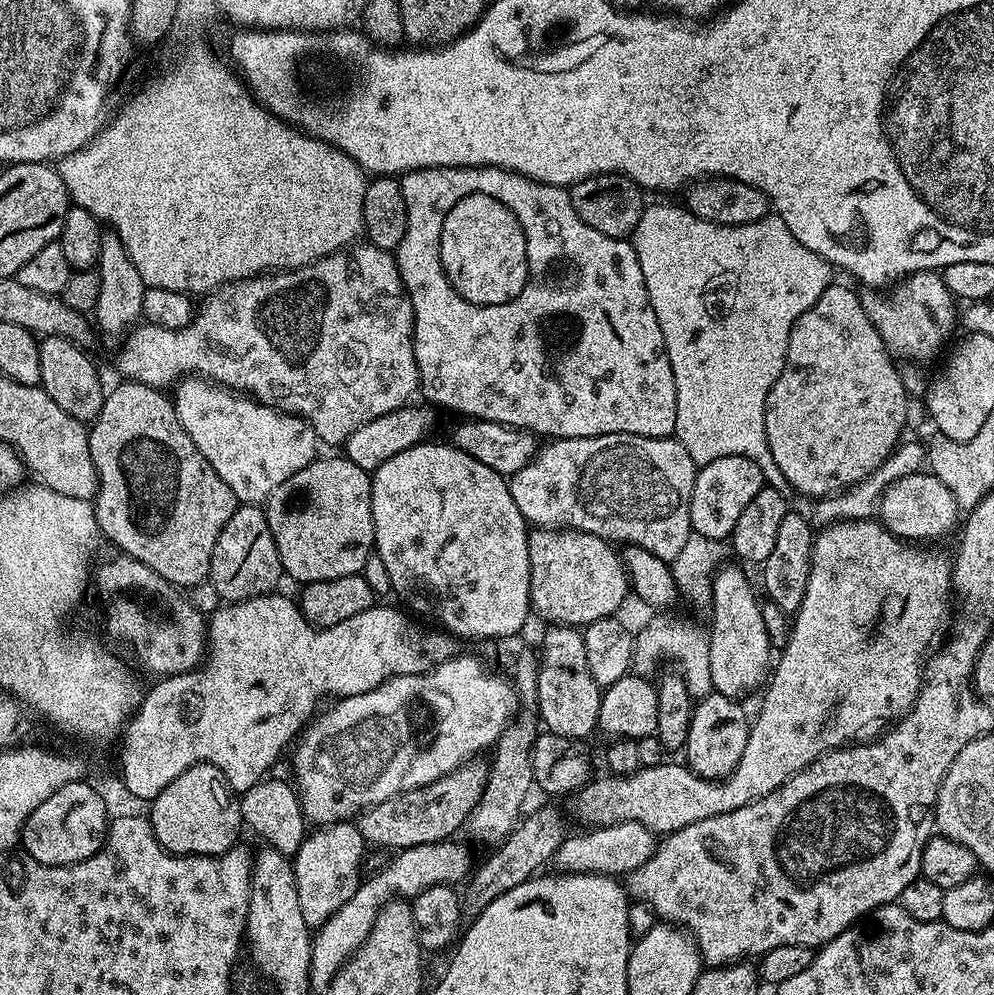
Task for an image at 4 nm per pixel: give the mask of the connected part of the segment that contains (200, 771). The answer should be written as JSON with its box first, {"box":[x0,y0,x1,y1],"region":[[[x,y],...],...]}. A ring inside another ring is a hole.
{"box":[150,764,242,856],"region":[[[195,764],[182,770],[182,774],[178,774],[178,778],[170,782],[170,786],[166,786],[166,790],[156,795],[150,808],[152,829],[158,842],[175,856],[220,856],[226,850],[237,847],[239,840],[236,839],[240,836],[240,830],[242,831],[240,802],[224,775],[213,764]]]}

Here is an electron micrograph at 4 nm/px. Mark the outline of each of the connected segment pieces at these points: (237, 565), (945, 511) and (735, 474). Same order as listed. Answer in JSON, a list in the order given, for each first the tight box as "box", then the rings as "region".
[{"box":[208,502,283,602],"region":[[[252,502],[241,503],[234,514],[230,514],[230,522],[226,522],[226,526],[222,526],[218,534],[208,571],[221,601],[235,602],[247,600],[250,596],[271,593],[283,572],[278,546],[274,542],[274,534],[270,534],[263,507]]]},{"box":[878,470,958,542],"region":[[[921,470],[888,484],[881,498],[878,520],[901,540],[932,542],[928,540],[936,540],[957,527],[956,512],[958,505],[954,494],[931,471]]]},{"box":[690,456,765,541],"region":[[[727,456],[703,465],[696,473],[690,498],[690,522],[693,533],[712,540],[727,541],[742,515],[742,510],[746,510],[754,494],[758,494],[758,490],[765,487],[762,470],[745,456]]]}]

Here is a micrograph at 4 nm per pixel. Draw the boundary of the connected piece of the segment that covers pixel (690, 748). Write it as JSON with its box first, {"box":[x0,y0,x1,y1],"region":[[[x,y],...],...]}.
{"box":[682,691,750,780],"region":[[[713,691],[695,701],[688,742],[682,752],[683,755],[688,755],[687,767],[702,780],[726,780],[736,769],[738,762],[742,762],[742,750],[746,750],[750,727],[750,716],[744,713],[744,706],[741,701],[731,700]]]}

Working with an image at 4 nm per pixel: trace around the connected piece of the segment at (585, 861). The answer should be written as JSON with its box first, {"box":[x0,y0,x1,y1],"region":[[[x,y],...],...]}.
{"box":[554,820,657,877],"region":[[[637,820],[596,826],[581,836],[570,834],[556,851],[554,864],[560,872],[593,872],[599,876],[623,877],[641,868],[656,853],[657,837]]]}

